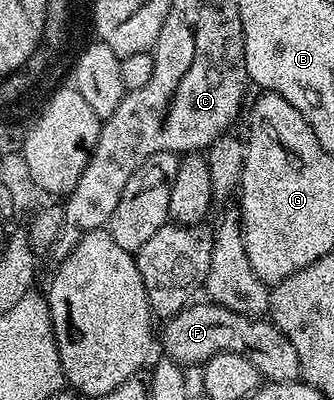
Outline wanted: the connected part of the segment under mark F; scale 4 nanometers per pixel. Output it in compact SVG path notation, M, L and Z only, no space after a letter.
M194 301L180 313L164 320L159 331L159 347L174 363L204 365L211 357L224 351L247 355L259 369L262 380L271 383L295 383L301 379L299 356L291 346L291 341L283 337L275 324L265 317L240 315L231 309L208 301Z

